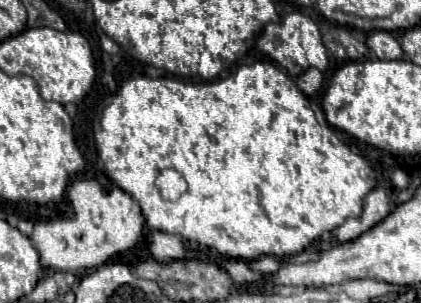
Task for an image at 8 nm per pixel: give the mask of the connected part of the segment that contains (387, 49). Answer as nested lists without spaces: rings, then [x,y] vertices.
[[[384,30],[370,32],[366,38],[366,44],[382,60],[394,60],[394,58],[404,56],[402,46],[398,46],[398,40],[390,32],[384,32]]]

